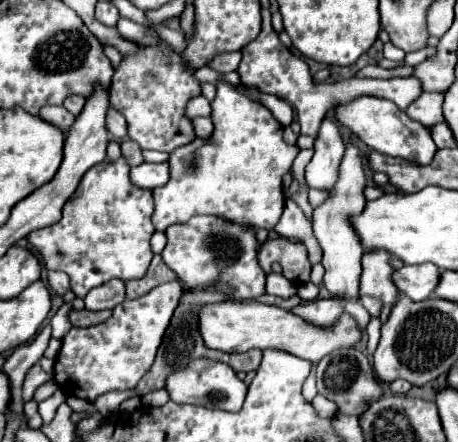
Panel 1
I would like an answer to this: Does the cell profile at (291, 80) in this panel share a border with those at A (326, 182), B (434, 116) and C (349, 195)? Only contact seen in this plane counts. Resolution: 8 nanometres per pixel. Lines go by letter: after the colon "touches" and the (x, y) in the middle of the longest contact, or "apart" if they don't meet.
A: touches (319, 127)
B: touches (412, 102)
C: apart

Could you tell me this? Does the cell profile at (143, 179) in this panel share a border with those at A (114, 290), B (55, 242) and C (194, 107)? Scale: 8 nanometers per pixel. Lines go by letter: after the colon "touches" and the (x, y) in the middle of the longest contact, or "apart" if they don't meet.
A: apart
B: touches (136, 185)
C: apart

